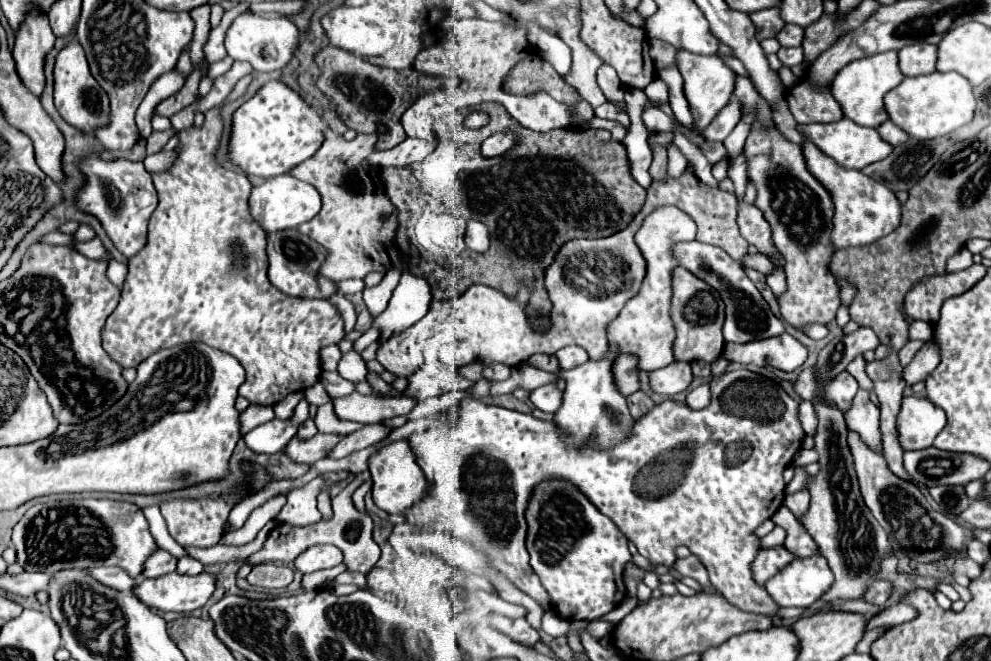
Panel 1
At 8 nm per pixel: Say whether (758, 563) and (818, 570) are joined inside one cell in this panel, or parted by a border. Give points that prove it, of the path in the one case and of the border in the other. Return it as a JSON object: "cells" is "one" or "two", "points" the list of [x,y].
{"cells":"two","points":[[764,585],[769,578],[775,576],[779,570],[782,570],[796,557]]}

